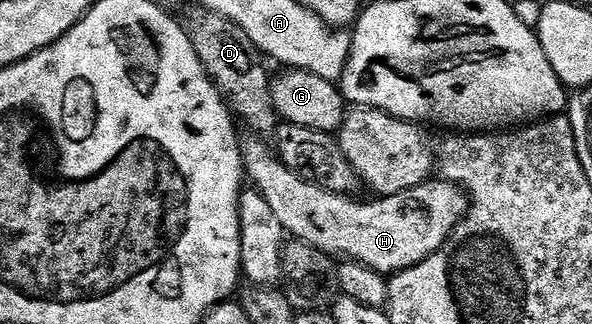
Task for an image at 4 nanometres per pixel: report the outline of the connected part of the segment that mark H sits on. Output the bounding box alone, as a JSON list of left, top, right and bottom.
[241,139,467,274]

